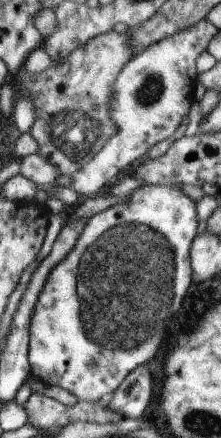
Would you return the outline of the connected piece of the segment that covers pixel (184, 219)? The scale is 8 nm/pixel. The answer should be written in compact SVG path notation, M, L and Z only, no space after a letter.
M149 183L135 189L129 196L128 201L114 204L111 208L92 216L88 220L74 250L65 259L59 261L52 272L48 274L48 279L33 311L28 352L33 376L47 385L63 387L74 394L79 401L103 403L122 386L122 382L135 369L145 365L159 352L159 346L165 342L165 338L171 330L171 322L175 320L175 314L179 312L183 298L189 292L189 286L193 282L194 270L190 256L192 244L198 235L197 232L199 232L197 202L191 196L187 196L181 190L181 186L175 183L167 185Z

